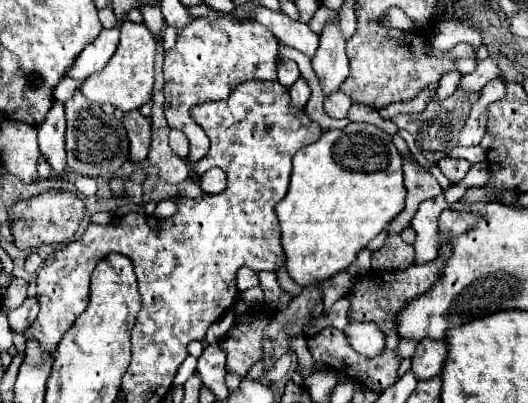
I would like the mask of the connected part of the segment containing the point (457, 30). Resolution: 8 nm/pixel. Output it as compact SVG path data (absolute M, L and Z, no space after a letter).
M458 19L448 21L448 23L440 23L434 37L432 37L434 49L448 51L458 43L470 43L472 47L478 47L482 43L482 37L476 29L460 23Z

